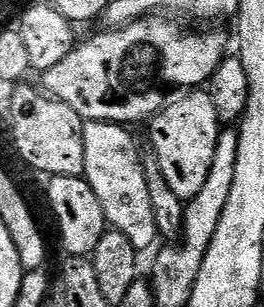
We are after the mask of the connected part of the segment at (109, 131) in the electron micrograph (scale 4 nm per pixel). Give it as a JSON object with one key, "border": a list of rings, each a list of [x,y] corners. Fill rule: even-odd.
{"border":[[[85,123],[83,129],[83,161],[85,180],[95,189],[99,205],[103,205],[106,224],[112,230],[123,233],[138,253],[158,242],[155,213],[151,213],[151,196],[147,194],[147,177],[142,156],[137,156],[137,143],[128,126],[119,123]]]}

